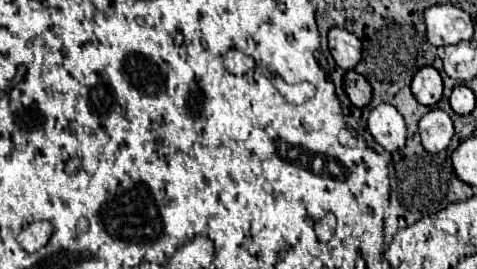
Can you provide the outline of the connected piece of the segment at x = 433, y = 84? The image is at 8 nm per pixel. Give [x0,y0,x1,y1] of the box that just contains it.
[411,66,443,106]

